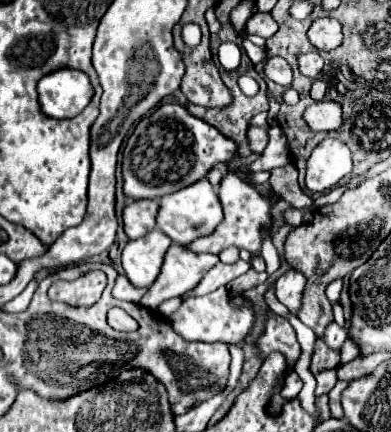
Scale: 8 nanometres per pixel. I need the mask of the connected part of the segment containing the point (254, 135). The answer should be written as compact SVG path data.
M251 126L248 129L247 136L250 149L253 153L262 153L268 143L268 128Z

